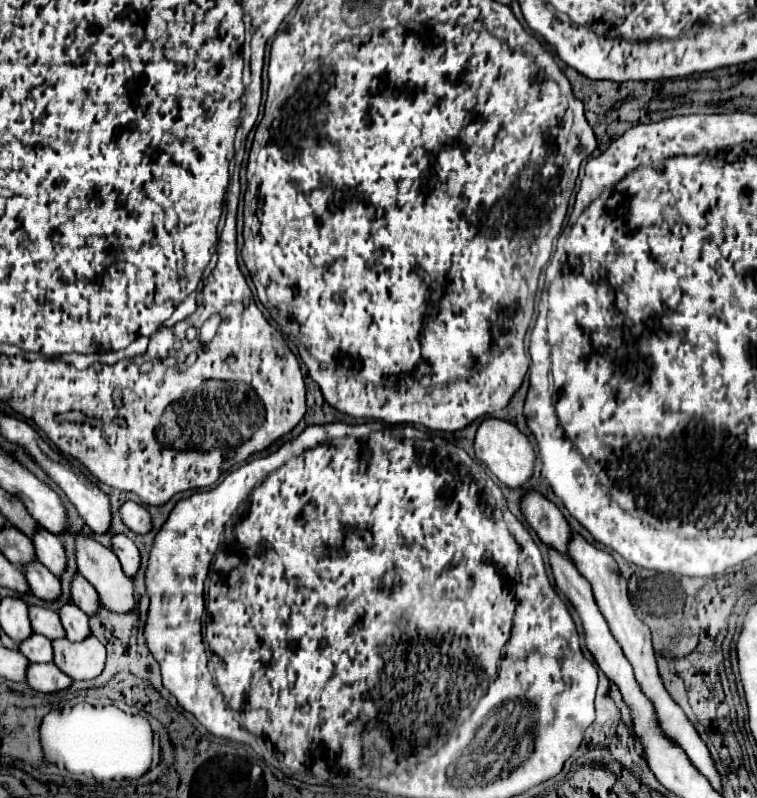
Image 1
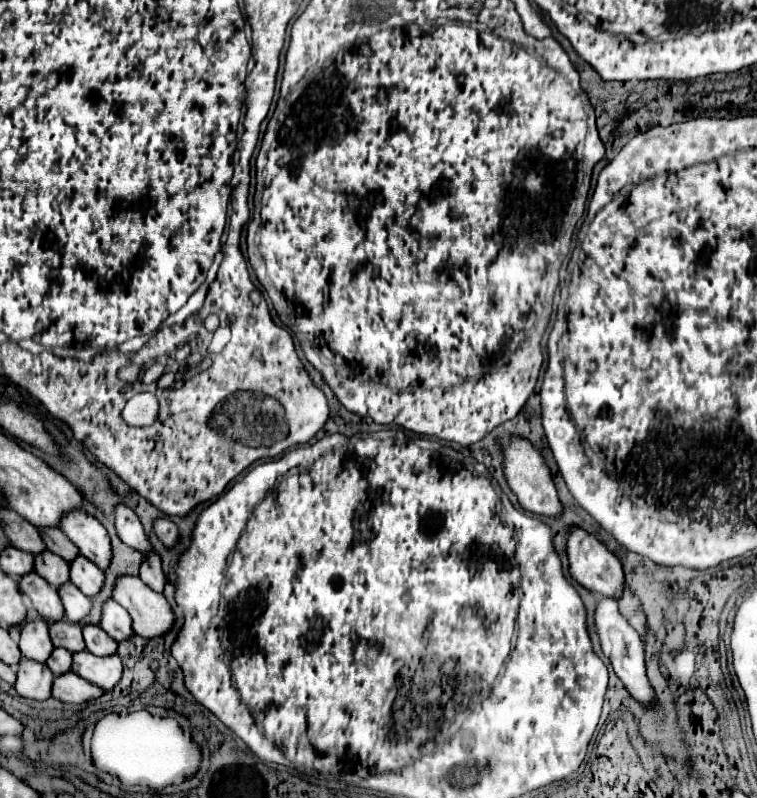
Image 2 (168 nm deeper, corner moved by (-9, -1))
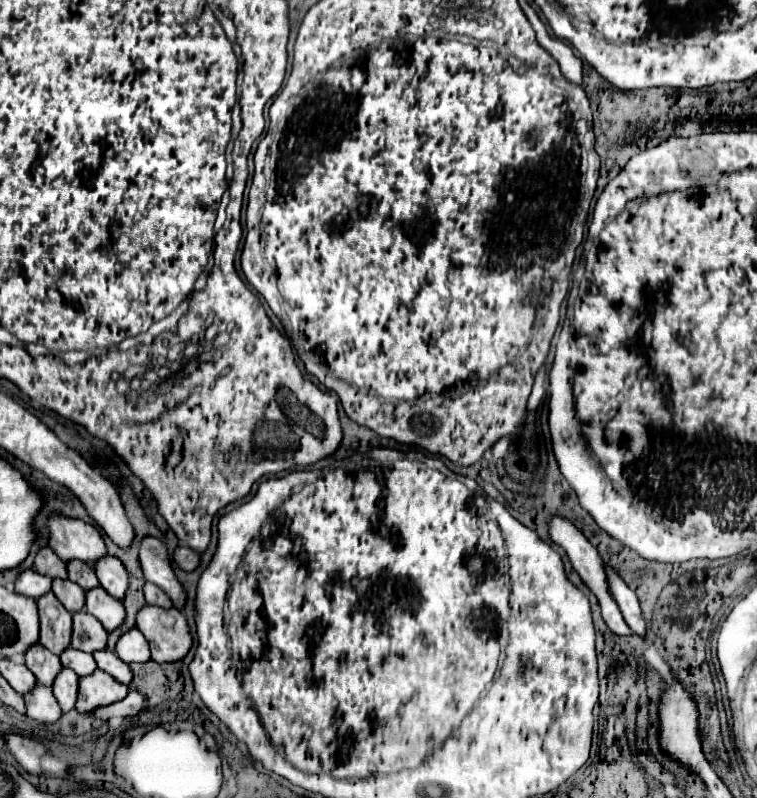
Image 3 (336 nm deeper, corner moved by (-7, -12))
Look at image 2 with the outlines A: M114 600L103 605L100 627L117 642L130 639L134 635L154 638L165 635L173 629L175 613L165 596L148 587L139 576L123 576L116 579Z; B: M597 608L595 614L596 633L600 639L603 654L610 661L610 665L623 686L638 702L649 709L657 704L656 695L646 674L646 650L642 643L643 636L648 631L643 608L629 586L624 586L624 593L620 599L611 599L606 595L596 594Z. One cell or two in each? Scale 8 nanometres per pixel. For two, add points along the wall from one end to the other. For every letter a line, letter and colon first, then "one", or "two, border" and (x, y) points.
A: two, border (113, 600), (129, 615), (132, 628), (136, 633)
B: two, border (618, 600), (619, 613), (642, 637)

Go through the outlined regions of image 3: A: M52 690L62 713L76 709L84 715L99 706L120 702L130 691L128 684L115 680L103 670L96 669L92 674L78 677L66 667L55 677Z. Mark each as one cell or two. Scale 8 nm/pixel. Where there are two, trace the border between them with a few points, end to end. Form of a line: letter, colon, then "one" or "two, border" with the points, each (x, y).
A: two, border (78, 677), (77, 693), (74, 708)

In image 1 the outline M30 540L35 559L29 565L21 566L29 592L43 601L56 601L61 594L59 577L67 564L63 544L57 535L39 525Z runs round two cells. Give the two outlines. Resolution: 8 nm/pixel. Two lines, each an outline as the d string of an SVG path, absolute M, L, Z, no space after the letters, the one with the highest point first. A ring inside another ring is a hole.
M37 525L37 531L30 540L33 543L35 559L46 566L51 574L60 577L66 567L67 558L65 558L63 544L57 535Z
M33 559L29 565L21 566L21 569L26 577L29 592L43 601L56 601L59 598L61 594L59 576L51 574L38 559Z

